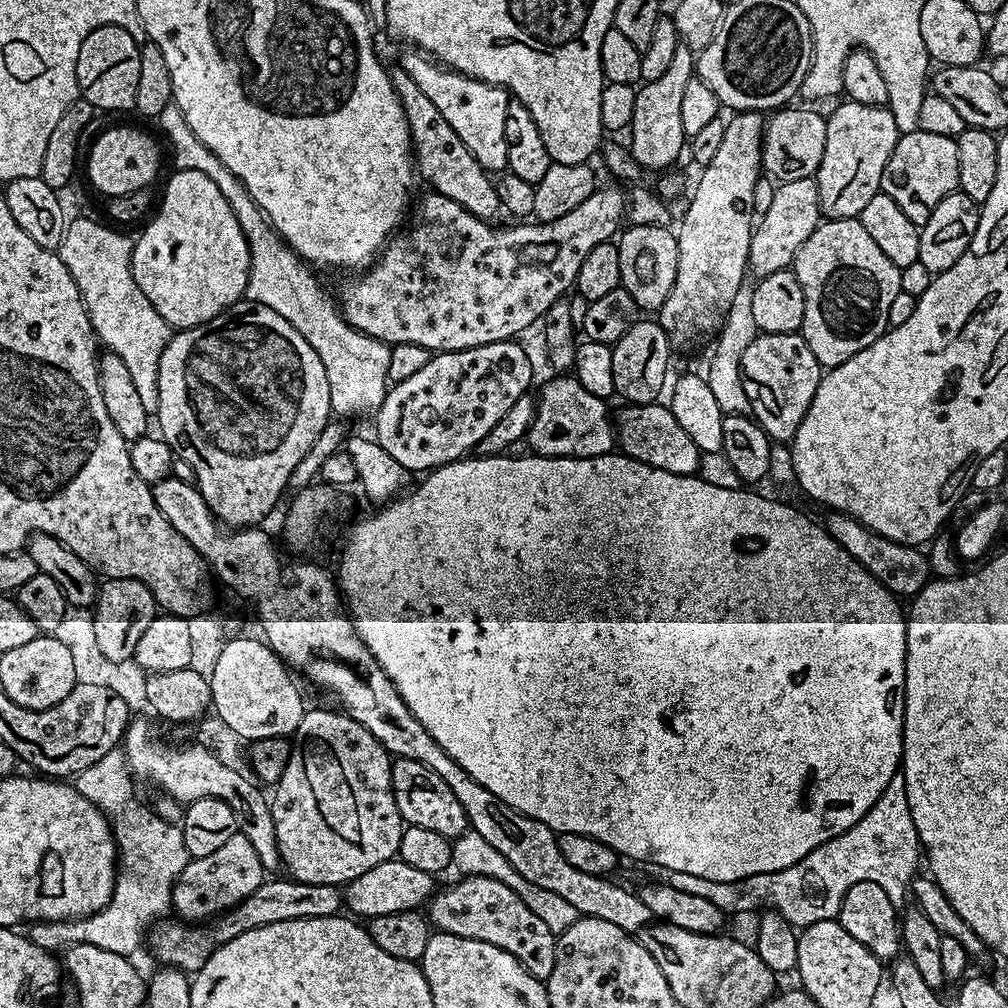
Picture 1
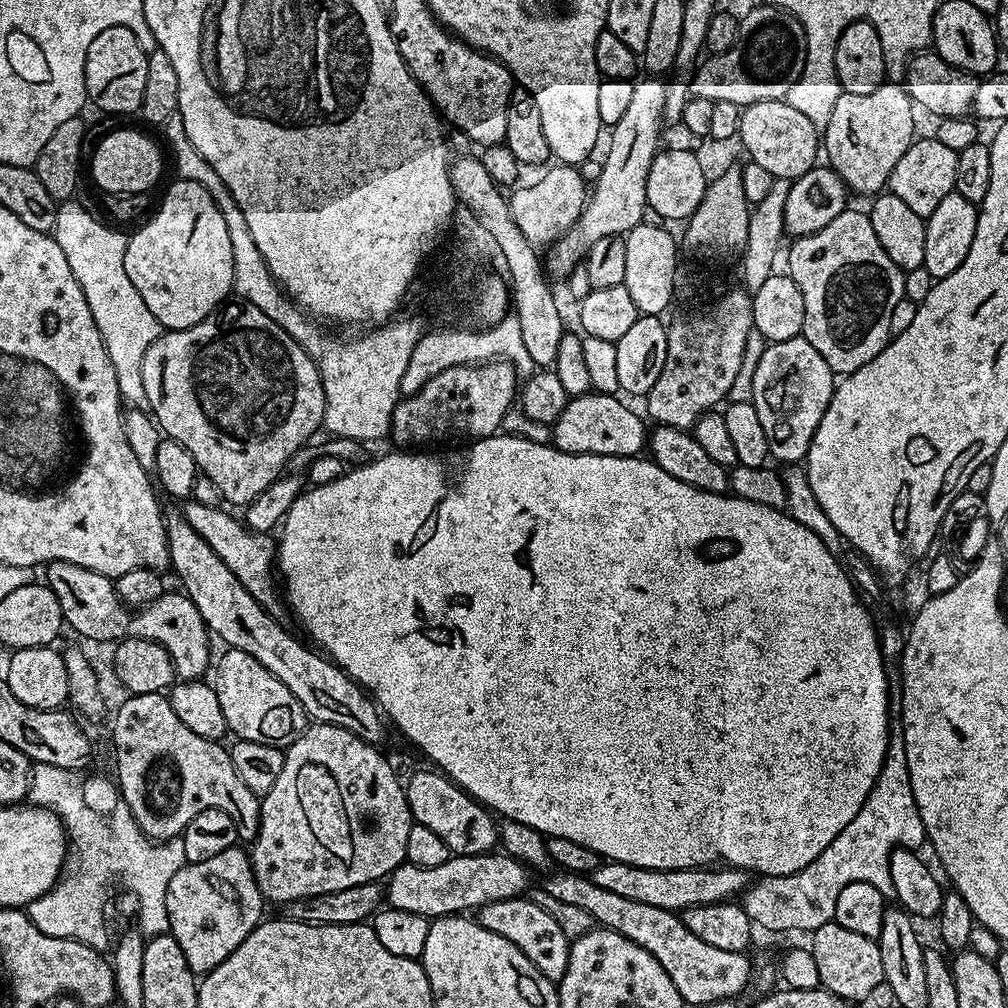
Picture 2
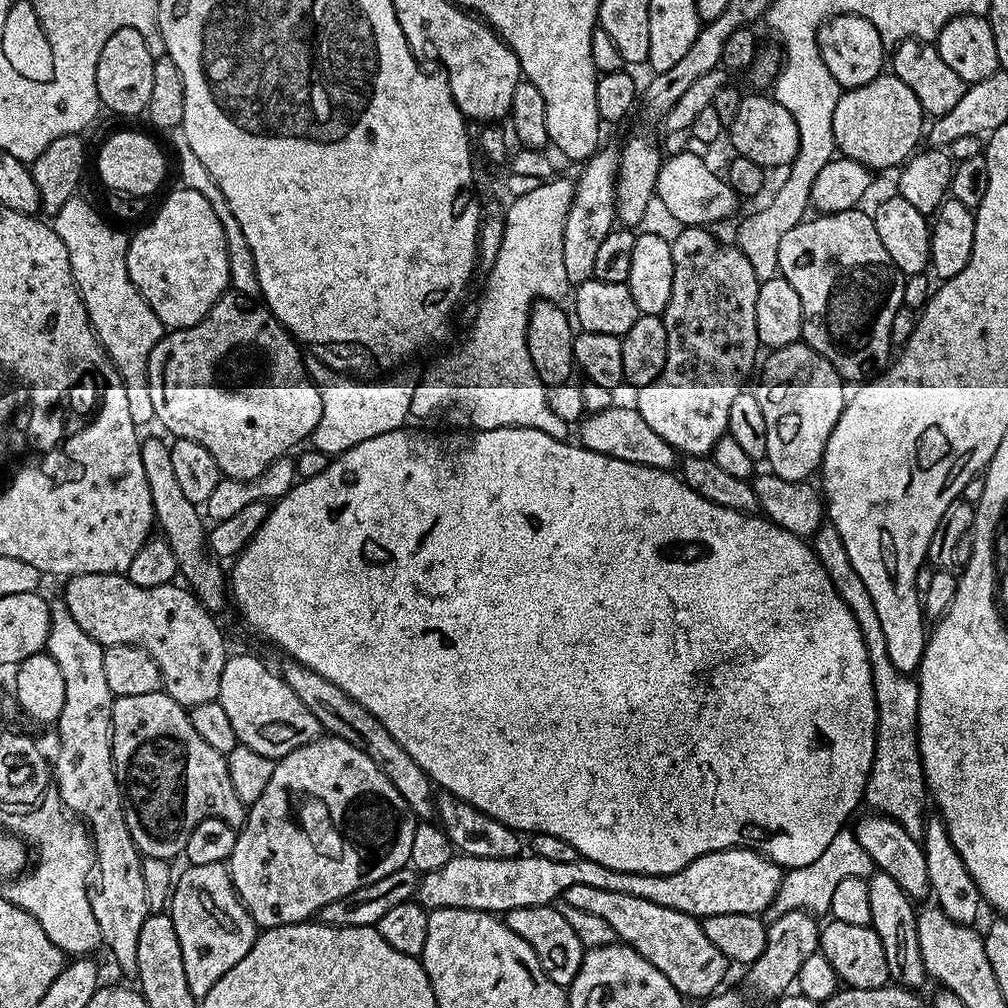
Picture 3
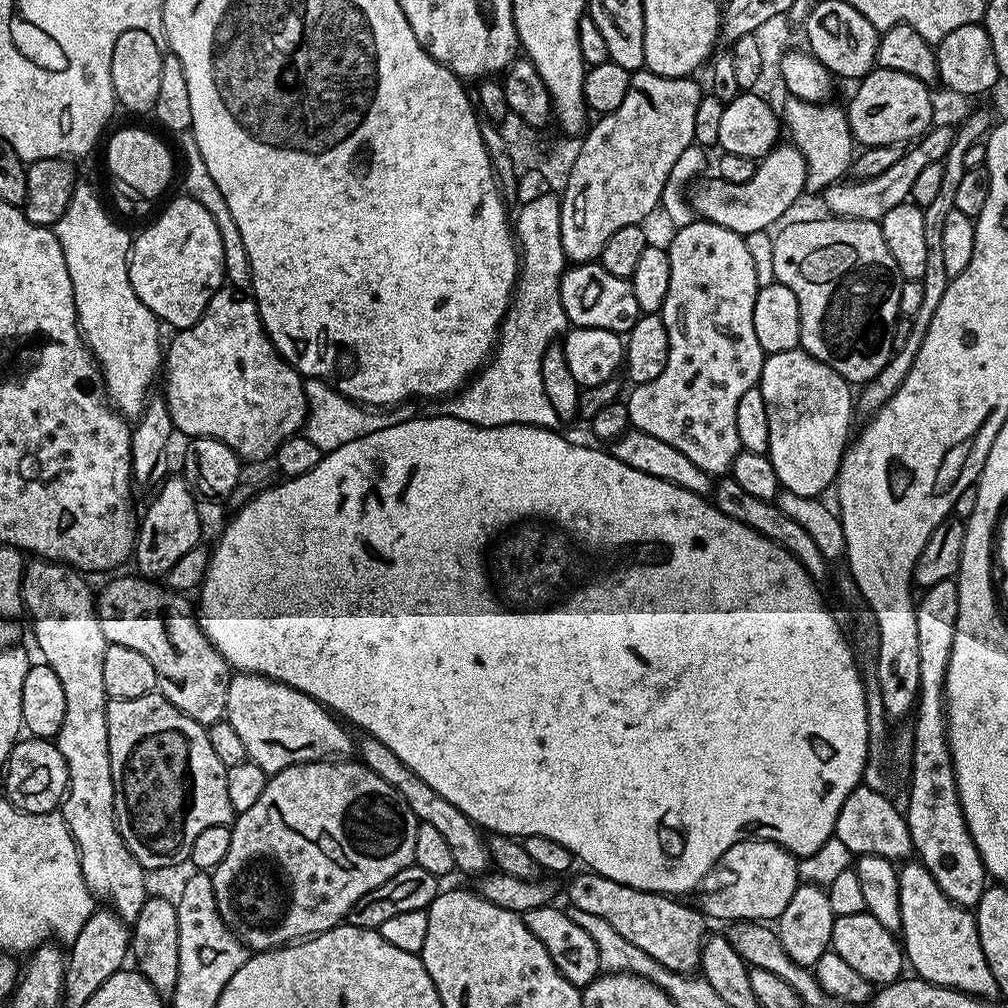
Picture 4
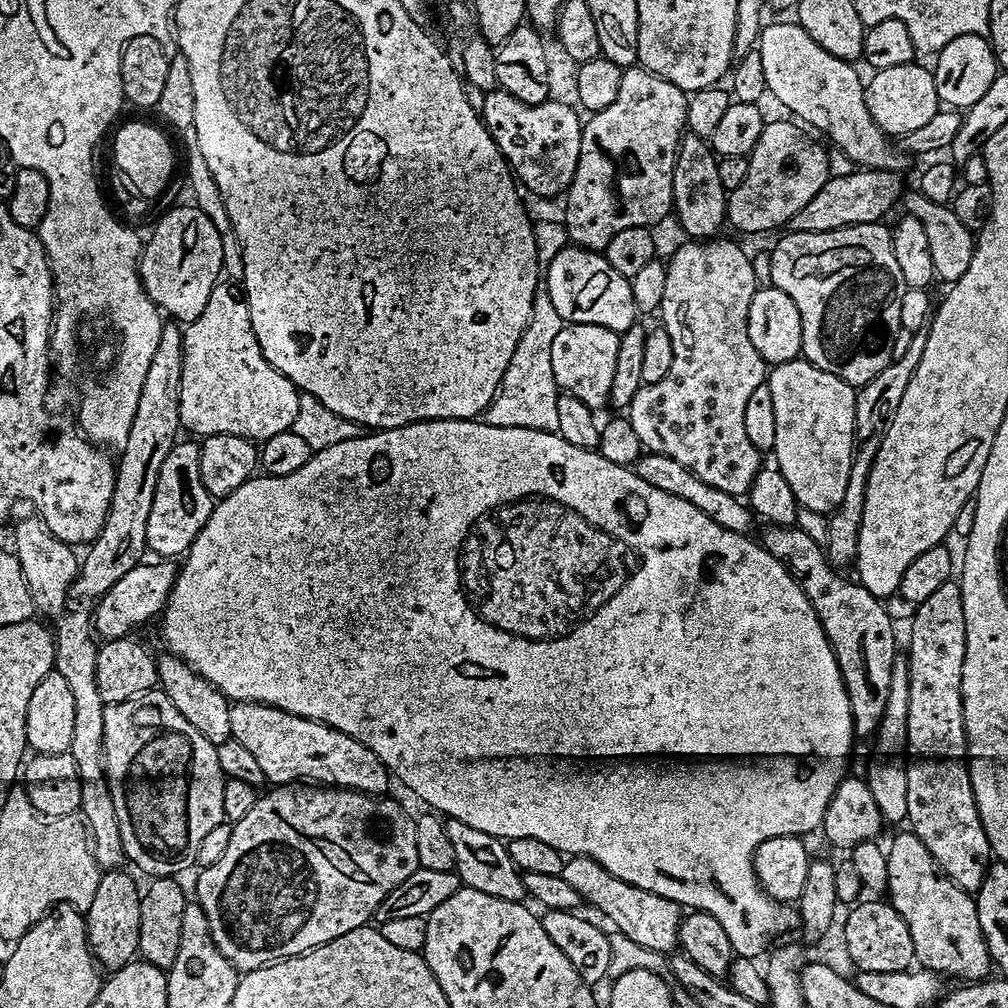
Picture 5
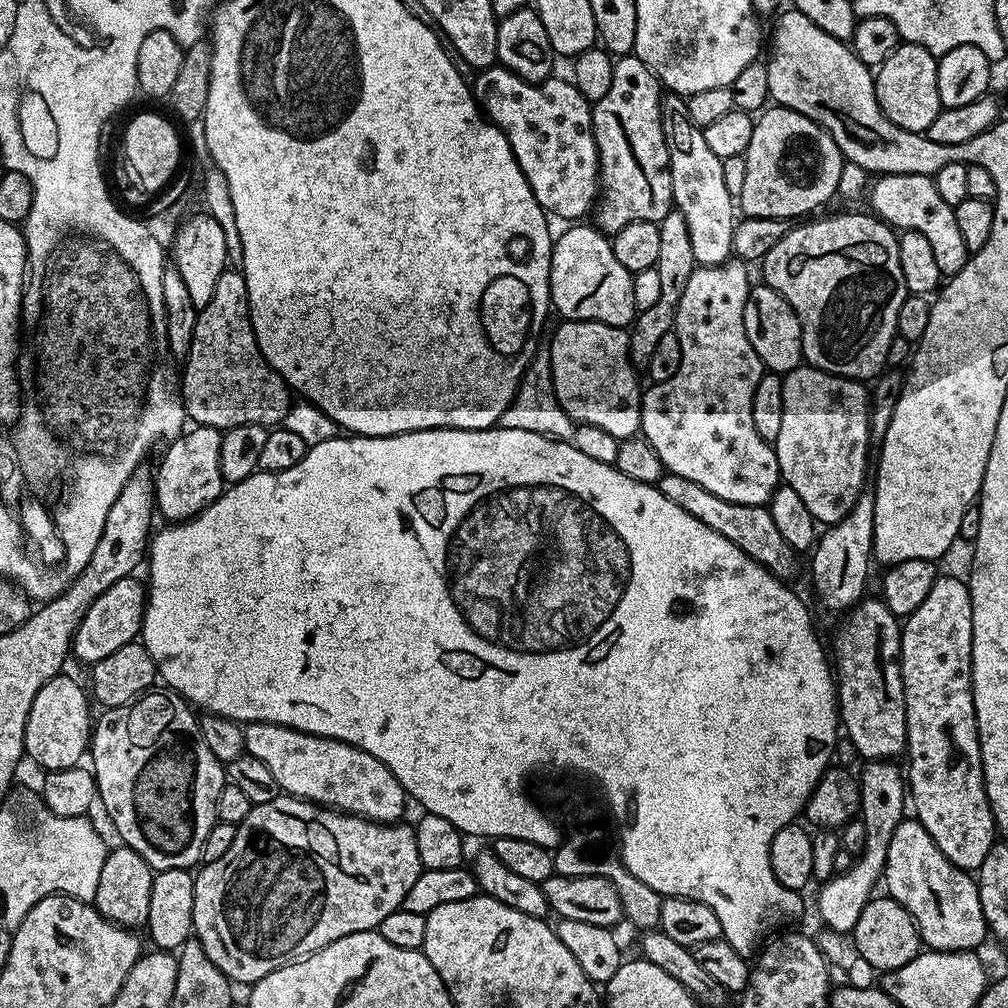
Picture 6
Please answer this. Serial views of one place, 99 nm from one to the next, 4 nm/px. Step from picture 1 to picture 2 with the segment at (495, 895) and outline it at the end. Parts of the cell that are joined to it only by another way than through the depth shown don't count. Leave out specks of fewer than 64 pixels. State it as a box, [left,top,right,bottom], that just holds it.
[478,896,570,982]

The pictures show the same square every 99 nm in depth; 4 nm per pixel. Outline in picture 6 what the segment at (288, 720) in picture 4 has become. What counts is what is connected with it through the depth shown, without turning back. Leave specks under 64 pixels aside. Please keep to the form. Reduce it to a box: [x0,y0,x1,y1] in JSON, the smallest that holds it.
[244,722,406,824]

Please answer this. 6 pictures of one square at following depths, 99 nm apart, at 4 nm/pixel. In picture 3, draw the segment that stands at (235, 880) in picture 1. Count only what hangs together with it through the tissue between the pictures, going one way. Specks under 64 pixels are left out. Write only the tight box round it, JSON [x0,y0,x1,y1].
[170,863,258,998]

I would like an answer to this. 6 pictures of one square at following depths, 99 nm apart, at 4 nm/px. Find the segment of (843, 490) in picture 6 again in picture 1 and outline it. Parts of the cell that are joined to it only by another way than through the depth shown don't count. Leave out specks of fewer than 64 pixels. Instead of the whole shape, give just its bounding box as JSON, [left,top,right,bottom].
[742,332,822,442]

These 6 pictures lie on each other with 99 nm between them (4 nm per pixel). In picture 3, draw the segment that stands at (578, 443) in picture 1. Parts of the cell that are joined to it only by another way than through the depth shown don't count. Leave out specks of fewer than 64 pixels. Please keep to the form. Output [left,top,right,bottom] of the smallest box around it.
[578,406,678,470]

